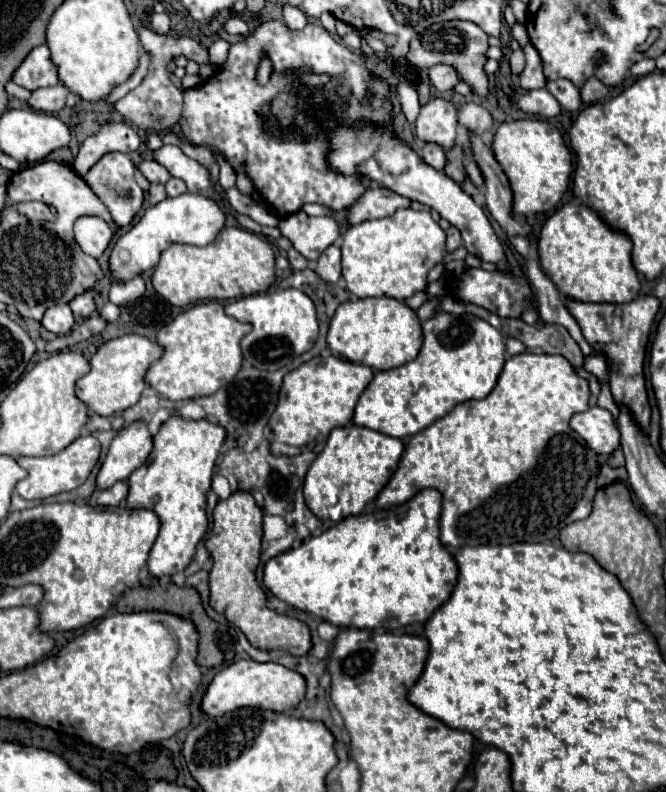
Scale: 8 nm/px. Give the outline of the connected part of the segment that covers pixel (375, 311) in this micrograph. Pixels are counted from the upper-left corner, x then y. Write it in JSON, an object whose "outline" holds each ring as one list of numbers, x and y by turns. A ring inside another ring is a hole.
{"outline":[[381,296,343,302,329,326,327,344,335,356,347,358,375,370,389,370,413,360,423,344,423,330,417,312,405,302]]}

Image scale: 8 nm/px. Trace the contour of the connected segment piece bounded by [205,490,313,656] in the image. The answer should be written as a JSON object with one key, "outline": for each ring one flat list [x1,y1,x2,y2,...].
{"outline":[[233,492,227,500,219,500,213,510,213,530,205,542,215,564,209,572,211,606,225,614,229,622,245,632,249,642,261,650,287,650,295,656,305,656,311,648,311,630,297,618,279,614,267,606,267,596,261,590,255,570,261,558,263,540,263,510,255,504,251,492]]}

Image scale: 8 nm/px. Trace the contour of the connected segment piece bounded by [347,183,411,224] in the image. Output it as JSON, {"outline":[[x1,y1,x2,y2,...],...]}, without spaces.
{"outline":[[373,183,365,194,347,208,347,222,349,224,361,224,365,220,385,218,397,212,399,208,409,208,411,200,397,196,395,192,389,192,387,188,379,188,379,184]]}

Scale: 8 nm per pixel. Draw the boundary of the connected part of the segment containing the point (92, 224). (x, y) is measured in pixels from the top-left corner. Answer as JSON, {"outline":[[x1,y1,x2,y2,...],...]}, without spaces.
{"outline":[[81,216,75,222,75,242,93,258,99,258,113,238,113,230,99,216]]}

